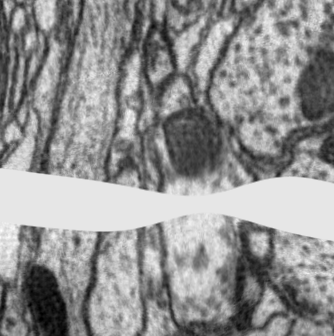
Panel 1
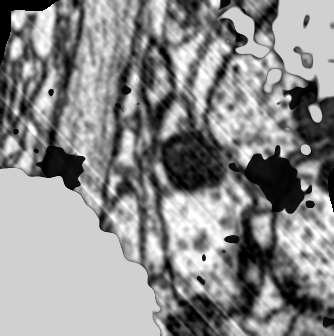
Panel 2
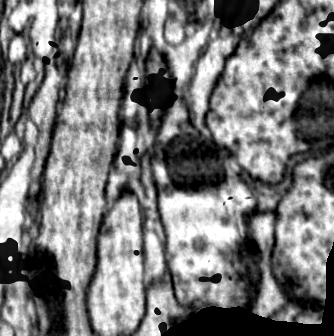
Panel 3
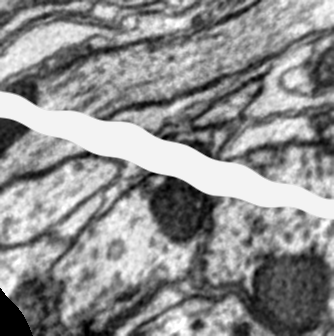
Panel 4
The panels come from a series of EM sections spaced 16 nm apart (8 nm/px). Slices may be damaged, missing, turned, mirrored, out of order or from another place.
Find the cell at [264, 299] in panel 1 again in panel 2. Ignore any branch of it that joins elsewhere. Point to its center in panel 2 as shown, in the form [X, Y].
[269, 300]

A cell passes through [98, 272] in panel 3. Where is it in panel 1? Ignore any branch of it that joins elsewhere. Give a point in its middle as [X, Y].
[115, 304]

